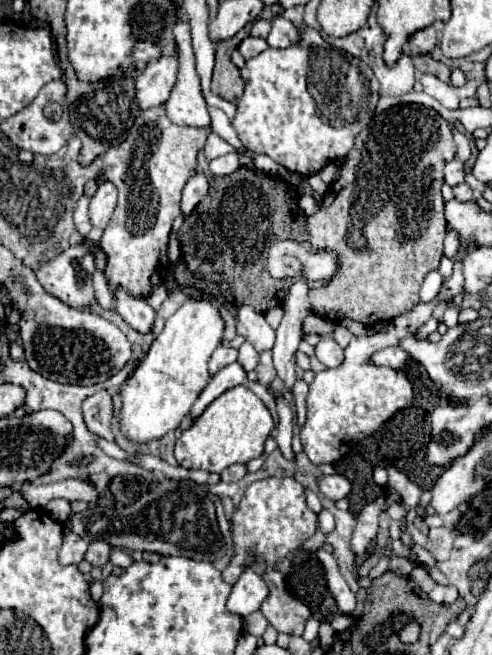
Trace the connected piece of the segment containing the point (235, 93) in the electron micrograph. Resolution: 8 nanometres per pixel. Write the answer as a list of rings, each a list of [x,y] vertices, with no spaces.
[[[223,41],[215,49],[215,69],[213,69],[211,91],[237,105],[239,97],[243,95],[243,79],[239,69],[231,63],[233,45],[235,45],[233,41]]]

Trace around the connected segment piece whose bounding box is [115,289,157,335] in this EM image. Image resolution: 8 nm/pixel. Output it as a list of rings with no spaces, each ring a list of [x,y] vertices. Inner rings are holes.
[[[117,289],[115,309],[125,319],[125,323],[129,323],[135,331],[139,331],[143,335],[151,333],[157,311],[151,309],[151,305],[147,301],[139,301],[137,297],[127,297],[127,293],[123,293],[123,289]]]

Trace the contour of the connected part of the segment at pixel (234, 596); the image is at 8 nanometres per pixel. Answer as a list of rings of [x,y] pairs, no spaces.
[[[245,569],[239,581],[233,585],[233,591],[227,599],[227,609],[241,617],[247,617],[253,611],[259,611],[261,603],[269,597],[269,587],[263,577],[251,569]]]

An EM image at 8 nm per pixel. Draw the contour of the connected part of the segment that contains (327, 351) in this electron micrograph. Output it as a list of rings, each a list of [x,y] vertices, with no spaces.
[[[323,335],[315,347],[315,357],[325,367],[339,367],[343,363],[343,349],[331,335]]]

